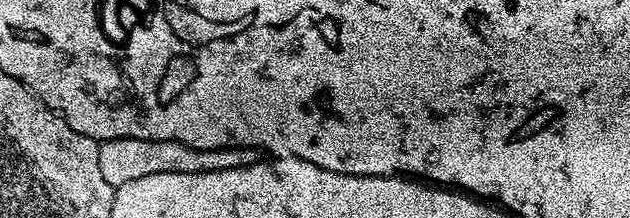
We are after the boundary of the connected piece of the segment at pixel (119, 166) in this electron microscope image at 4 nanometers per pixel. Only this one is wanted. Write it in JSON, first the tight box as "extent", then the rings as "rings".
{"extent":[97,138,253,187],"rings":[[[118,138],[98,143],[97,160],[101,164],[101,176],[112,187],[129,184],[129,180],[141,180],[141,176],[153,176],[156,172],[221,172],[229,168],[245,168],[253,160],[248,152],[233,147],[216,151],[189,148],[180,142],[161,140],[137,140]]]}

